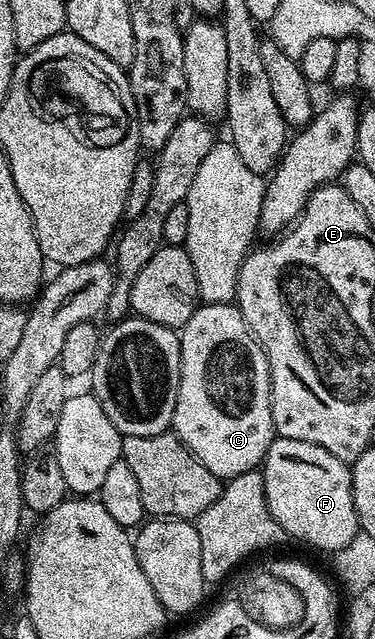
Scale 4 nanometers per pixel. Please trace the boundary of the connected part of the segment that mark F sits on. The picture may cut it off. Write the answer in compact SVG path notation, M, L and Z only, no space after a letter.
M278 437L271 442L267 456L261 464L263 480L265 481L265 501L269 513L281 525L288 536L300 539L311 547L327 553L337 552L353 541L359 530L357 509L353 505L353 485L351 484L351 469L342 463L329 449L321 449L321 445L313 445L309 441L293 441Z

